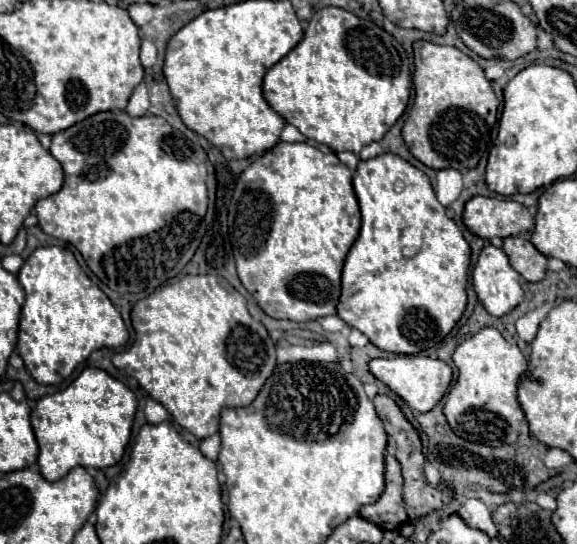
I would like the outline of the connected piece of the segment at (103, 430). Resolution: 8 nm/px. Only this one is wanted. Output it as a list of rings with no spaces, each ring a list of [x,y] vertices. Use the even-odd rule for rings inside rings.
[[[84,368],[82,374],[66,390],[60,390],[56,394],[50,394],[38,400],[32,412],[32,428],[36,434],[38,446],[40,446],[38,464],[40,464],[42,476],[48,482],[54,482],[54,480],[64,478],[76,466],[108,468],[120,462],[120,458],[124,456],[124,448],[130,440],[132,422],[134,422],[134,414],[138,408],[138,402],[134,406],[134,400],[136,396],[130,388],[126,388],[122,382],[118,382],[116,378],[112,378],[100,368]]]

